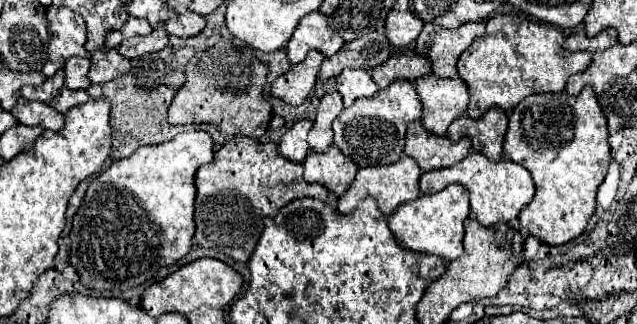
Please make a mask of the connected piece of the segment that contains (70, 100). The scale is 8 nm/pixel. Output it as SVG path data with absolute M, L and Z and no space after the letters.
M63 88L61 94L59 94L59 98L53 98L49 104L51 104L57 112L65 114L65 112L69 112L69 110L75 108L75 106L85 104L87 100L89 100L87 90L69 90L69 88Z

